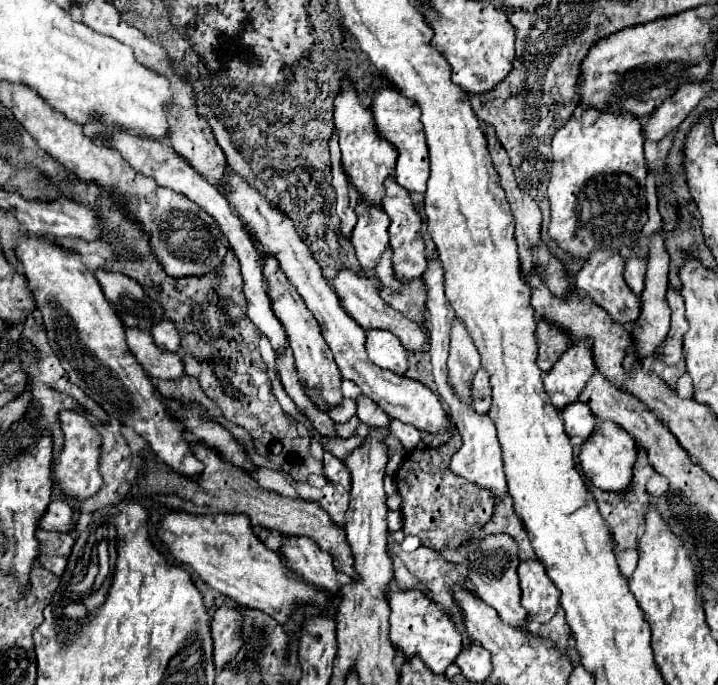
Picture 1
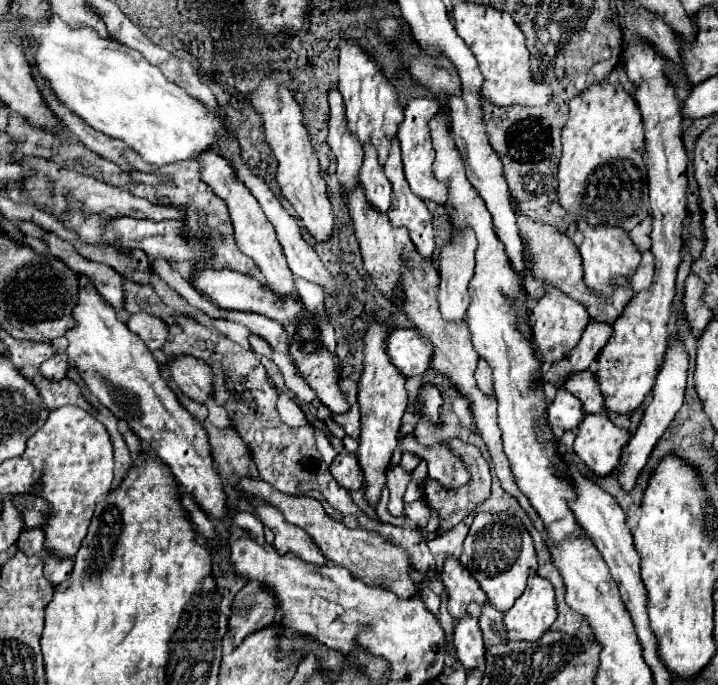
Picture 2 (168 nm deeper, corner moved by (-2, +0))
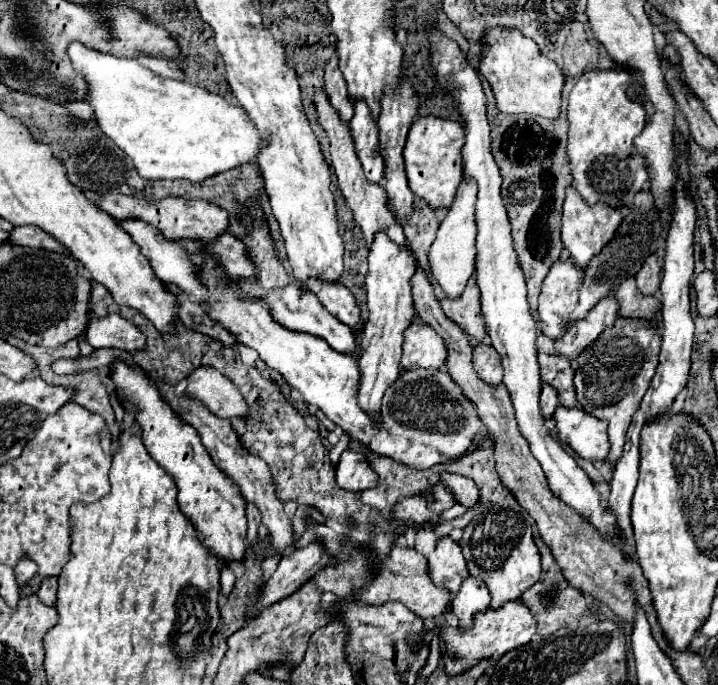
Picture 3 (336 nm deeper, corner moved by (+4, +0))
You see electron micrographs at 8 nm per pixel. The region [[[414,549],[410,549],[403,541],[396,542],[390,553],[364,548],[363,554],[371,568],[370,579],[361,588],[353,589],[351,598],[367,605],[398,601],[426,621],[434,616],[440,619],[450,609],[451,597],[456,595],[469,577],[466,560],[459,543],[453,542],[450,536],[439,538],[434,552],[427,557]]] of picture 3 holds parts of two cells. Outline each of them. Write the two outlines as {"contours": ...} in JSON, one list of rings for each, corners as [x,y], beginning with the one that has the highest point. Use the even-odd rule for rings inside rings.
{"contours":[[[[450,536],[439,538],[434,552],[427,556],[428,576],[435,586],[450,592],[454,597],[469,573],[459,543]]],[[[403,541],[396,542],[390,553],[379,553],[375,549],[364,548],[363,554],[371,568],[370,579],[365,585],[361,585],[361,588],[353,589],[351,598],[367,605],[398,601],[426,621],[430,621],[429,618],[434,616],[440,619],[450,609],[451,594],[429,580],[427,557],[418,554],[414,549],[410,549]]]]}

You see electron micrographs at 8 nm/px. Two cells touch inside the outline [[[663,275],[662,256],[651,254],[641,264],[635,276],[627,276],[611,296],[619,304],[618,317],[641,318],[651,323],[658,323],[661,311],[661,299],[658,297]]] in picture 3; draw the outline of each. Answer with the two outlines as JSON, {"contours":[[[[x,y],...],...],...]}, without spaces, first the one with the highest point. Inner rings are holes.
{"contours":[[[[658,253],[651,254],[635,275],[637,290],[644,295],[658,295],[661,275],[663,275],[662,256]]],[[[627,276],[616,289],[611,291],[611,296],[619,304],[618,317],[641,318],[651,323],[658,323],[661,311],[661,299],[658,295],[644,295],[637,290],[635,276]]]]}

